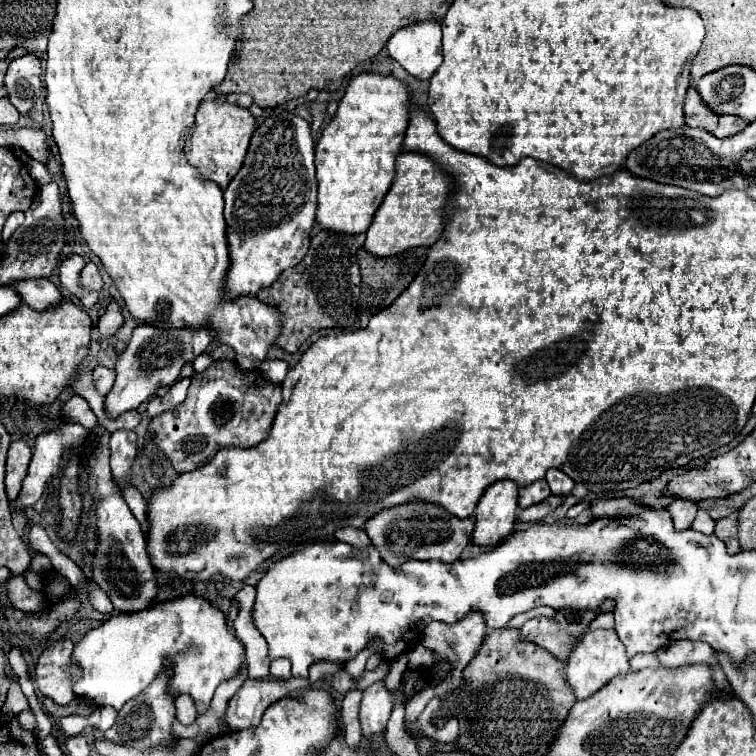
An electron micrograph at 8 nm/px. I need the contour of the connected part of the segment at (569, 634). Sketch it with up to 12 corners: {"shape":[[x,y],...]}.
{"shape":[[556,610],[554,618],[532,618],[520,638],[566,662],[574,640],[602,614],[596,612]]}

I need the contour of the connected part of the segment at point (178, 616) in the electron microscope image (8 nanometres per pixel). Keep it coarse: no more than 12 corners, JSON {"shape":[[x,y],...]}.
{"shape":[[186,594],[74,646],[74,694],[120,710],[174,666],[204,712],[244,646]]}

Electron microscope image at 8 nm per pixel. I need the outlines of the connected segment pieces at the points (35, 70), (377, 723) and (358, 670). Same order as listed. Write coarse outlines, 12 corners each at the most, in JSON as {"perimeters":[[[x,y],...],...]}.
{"perimeters":[[[34,54],[10,62],[4,84],[26,116],[42,94],[42,62]],[[384,684],[364,690],[360,724],[364,736],[384,732],[392,696]],[[368,648],[368,652],[360,652],[356,660],[344,666],[348,674],[360,678],[364,672],[368,656],[376,654],[376,648]]]}

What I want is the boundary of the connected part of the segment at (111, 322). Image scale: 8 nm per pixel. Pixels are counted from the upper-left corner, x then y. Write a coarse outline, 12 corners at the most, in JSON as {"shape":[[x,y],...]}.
{"shape":[[116,302],[100,316],[102,338],[114,338],[124,326],[124,314]]}

